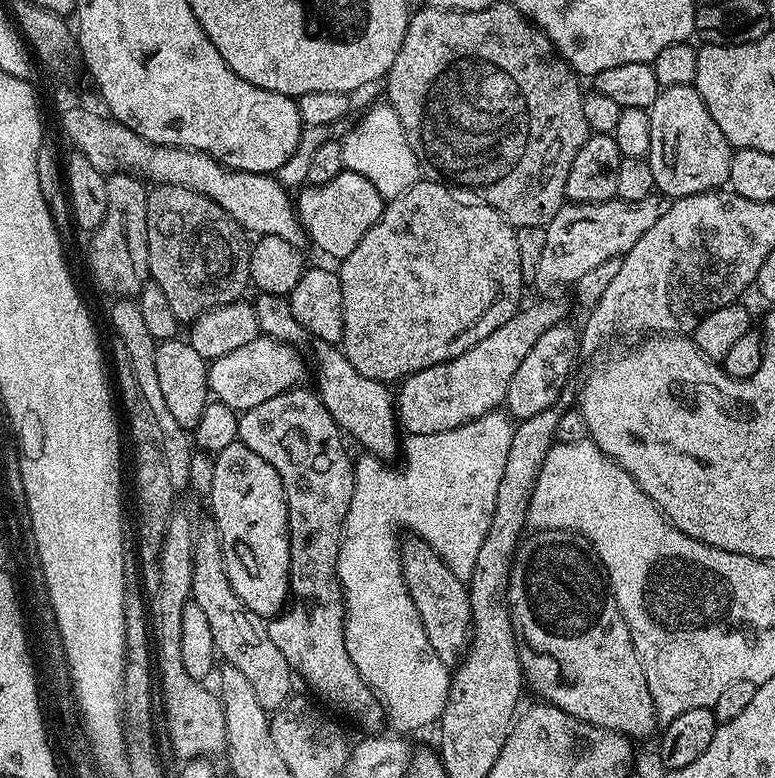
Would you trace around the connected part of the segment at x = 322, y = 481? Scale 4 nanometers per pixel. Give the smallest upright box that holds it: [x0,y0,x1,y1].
[239,386,386,730]

